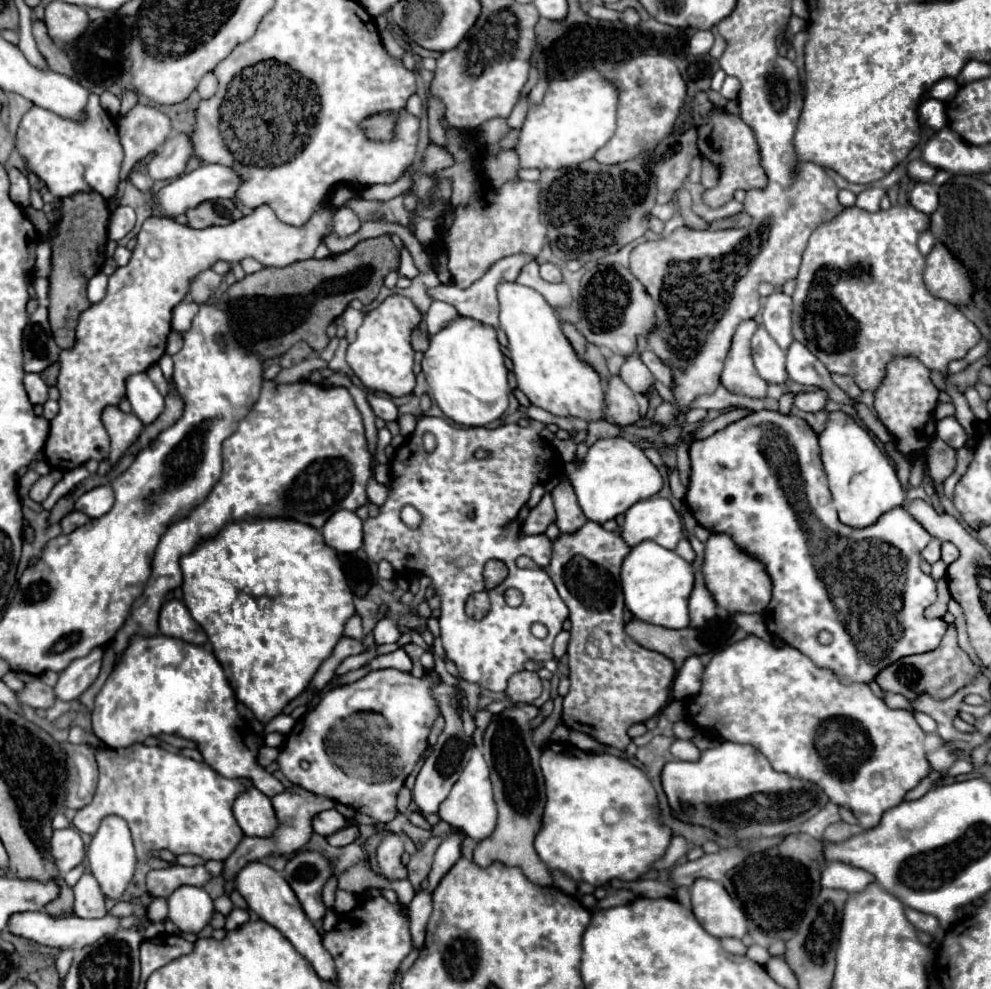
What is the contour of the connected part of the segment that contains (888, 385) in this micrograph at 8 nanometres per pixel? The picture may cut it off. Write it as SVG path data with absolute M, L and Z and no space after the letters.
M895 358L887 366L887 376L875 394L875 410L881 422L897 438L897 448L913 458L925 452L927 444L935 438L935 406L939 390L929 378L929 370L917 358Z

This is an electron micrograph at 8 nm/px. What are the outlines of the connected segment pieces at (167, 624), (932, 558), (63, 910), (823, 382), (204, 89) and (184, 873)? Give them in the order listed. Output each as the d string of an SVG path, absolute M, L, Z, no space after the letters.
M169 600L161 608L159 616L159 632L163 636L181 638L185 642L193 642L197 646L207 646L207 636L197 622L193 622L181 600Z
M931 538L931 542L927 544L927 548L921 552L921 556L923 556L929 564L935 564L935 562L941 558L941 540Z
M61 880L61 894L59 894L59 898L53 900L51 904L47 904L45 910L51 916L65 916L71 910L71 906L73 906L73 890Z
M793 342L787 348L787 374L793 382L827 390L829 398L833 398L839 404L855 406L855 400L849 398L839 386L833 384L829 370L801 342Z
M213 72L205 74L197 86L197 92L201 98L211 98L215 92L217 92L217 78Z
M173 864L169 868L151 870L147 874L147 892L157 898L167 898L183 884L191 886L205 886L211 880L211 874L205 870L205 866L193 866L185 868L179 864Z

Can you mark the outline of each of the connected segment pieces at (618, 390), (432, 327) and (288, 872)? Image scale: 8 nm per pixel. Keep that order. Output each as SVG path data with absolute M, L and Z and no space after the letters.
M609 376L605 420L619 426L631 426L641 420L635 394L619 376Z
M433 300L429 312L425 314L425 324L427 324L429 334L437 334L437 330L441 330L441 326L445 326L445 322L453 322L457 316L459 316L459 312L451 304Z
M297 852L285 866L283 876L293 888L303 912L311 922L325 916L325 904L321 900L321 888L333 874L333 866L317 852Z

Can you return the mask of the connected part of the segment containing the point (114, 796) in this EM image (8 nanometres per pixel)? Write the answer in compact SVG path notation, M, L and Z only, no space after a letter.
M135 744L119 750L97 748L97 764L99 764L97 792L91 804L81 808L73 818L75 828L79 828L81 832L95 834L101 818L109 814L117 814L129 824L129 830L133 834L135 848L137 848L137 858L141 862L145 862L151 856L151 852L157 852L161 848L167 848L173 854L197 854L203 860L223 862L241 842L243 830L237 826L237 820L233 818L233 802L235 802L235 796L245 786L249 786L249 780L223 778L205 762L197 762L181 754L165 752L159 746L145 746L145 744Z

